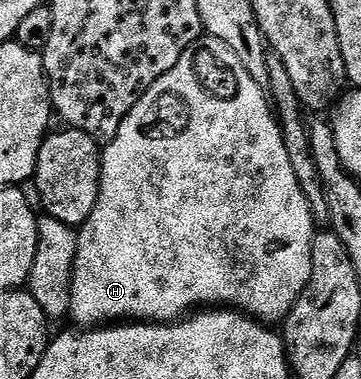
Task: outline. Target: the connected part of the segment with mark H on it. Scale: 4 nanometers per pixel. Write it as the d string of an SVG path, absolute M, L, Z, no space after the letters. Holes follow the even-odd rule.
M205 35L202 36L199 47L210 53L214 62L221 63L216 67L210 67L205 73L205 93L201 93L201 85L197 85L197 81L193 81L193 73L189 73L187 63L179 62L181 69L172 69L167 71L167 75L163 75L158 79L149 90L139 99L139 103L135 103L135 107L131 107L131 111L127 115L127 119L123 119L123 127L119 127L119 131L115 135L115 139L111 139L104 146L101 154L101 186L99 187L99 199L95 203L95 211L91 211L91 215L80 226L77 234L77 254L75 255L75 267L73 268L73 278L71 279L71 299L69 300L68 320L74 321L77 327L105 327L110 323L121 323L128 319L133 323L173 323L178 319L184 318L190 311L196 310L198 307L228 307L238 311L243 311L246 317L253 318L254 321L262 323L284 322L286 315L295 307L295 303L299 299L299 295L303 295L303 291L307 287L307 283L311 279L311 243L315 226L315 214L309 200L303 195L303 187L299 187L299 179L295 179L295 170L291 168L291 158L287 155L287 147L283 143L283 135L281 134L281 126L277 124L275 110L271 104L270 98L267 96L266 90L259 87L259 83L255 83L255 79L251 79L251 75L247 75L247 71L239 64L239 58L231 52L231 47L227 47L227 43L221 40ZM217 77L229 77L229 85L217 85ZM161 89L173 89L173 93L181 93L181 97L185 97L185 101L189 101L189 105L193 105L193 121L189 121L189 129L185 129L185 137L176 137L176 135L159 135L155 129L145 129L145 125L149 125L149 121L153 121L153 109L149 109L149 101L153 101L153 97L157 97L157 93L161 93Z

